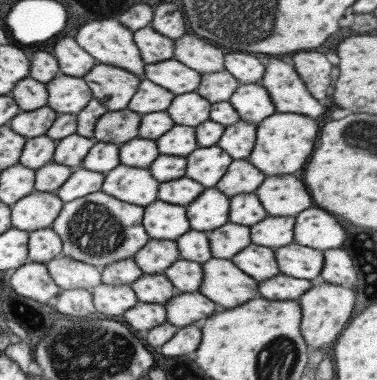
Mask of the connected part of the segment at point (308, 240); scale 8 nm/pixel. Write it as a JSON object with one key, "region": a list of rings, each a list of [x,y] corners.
{"region":[[[306,209],[295,217],[293,229],[294,242],[314,249],[332,249],[340,247],[346,239],[342,225],[324,209]]]}

